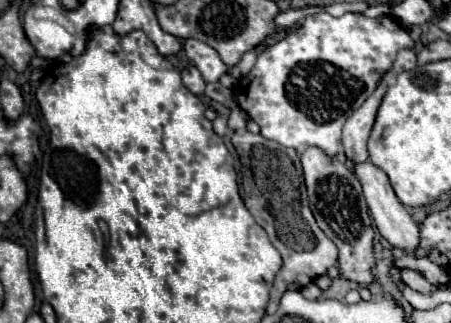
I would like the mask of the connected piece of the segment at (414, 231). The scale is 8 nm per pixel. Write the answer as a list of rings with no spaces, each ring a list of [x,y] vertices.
[[[364,161],[364,163],[356,163],[354,165],[354,173],[356,177],[360,179],[362,183],[362,189],[364,189],[364,197],[366,197],[366,203],[370,207],[370,215],[378,227],[378,231],[382,233],[382,237],[386,241],[390,241],[392,245],[396,245],[398,249],[404,249],[404,251],[414,251],[418,247],[418,225],[416,221],[410,217],[410,213],[406,211],[406,207],[398,201],[392,185],[390,185],[390,179],[388,175],[376,167],[372,161]]]

